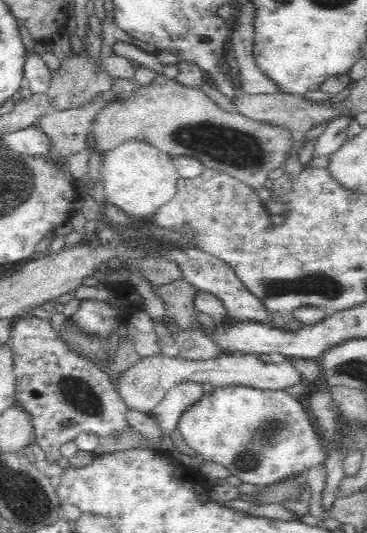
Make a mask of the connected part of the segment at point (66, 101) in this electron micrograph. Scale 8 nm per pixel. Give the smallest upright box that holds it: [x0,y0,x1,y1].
[47,52,111,112]

